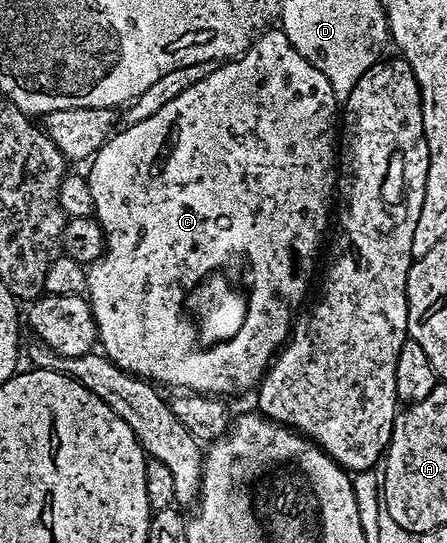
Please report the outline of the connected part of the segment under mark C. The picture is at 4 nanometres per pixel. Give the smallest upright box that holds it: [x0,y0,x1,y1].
[84,29,339,397]

